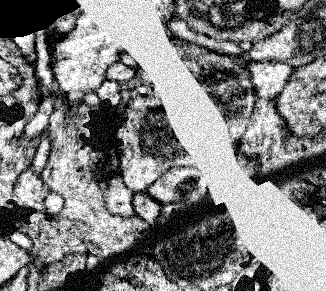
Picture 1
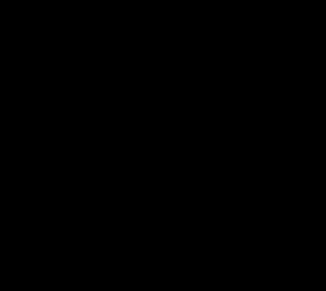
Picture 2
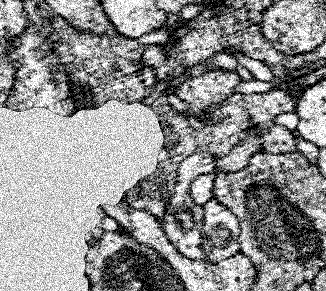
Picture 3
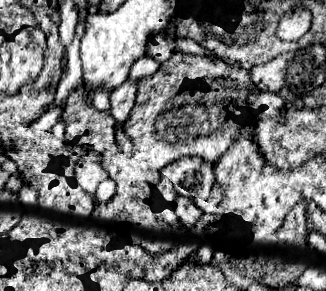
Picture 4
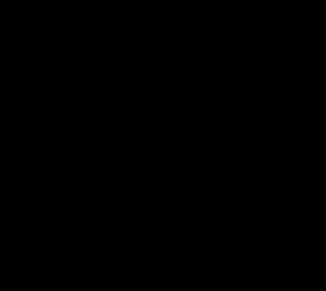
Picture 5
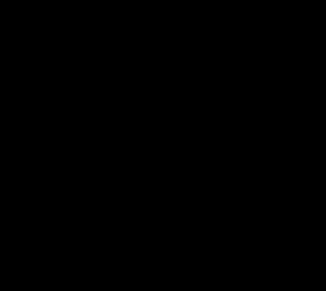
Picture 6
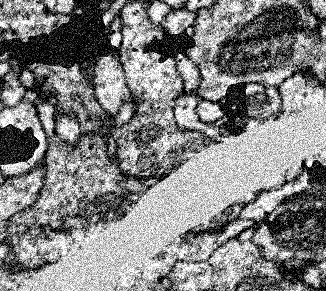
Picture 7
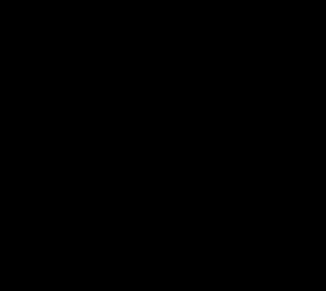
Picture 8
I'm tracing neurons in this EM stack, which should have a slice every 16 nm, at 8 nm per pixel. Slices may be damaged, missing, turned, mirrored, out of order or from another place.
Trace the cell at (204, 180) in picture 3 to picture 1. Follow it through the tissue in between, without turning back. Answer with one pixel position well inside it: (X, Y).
(149, 211)

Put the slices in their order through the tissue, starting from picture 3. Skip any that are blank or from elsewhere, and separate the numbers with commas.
3, 7, 4, 1

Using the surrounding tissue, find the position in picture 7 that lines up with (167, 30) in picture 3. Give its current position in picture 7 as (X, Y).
(40, 102)

